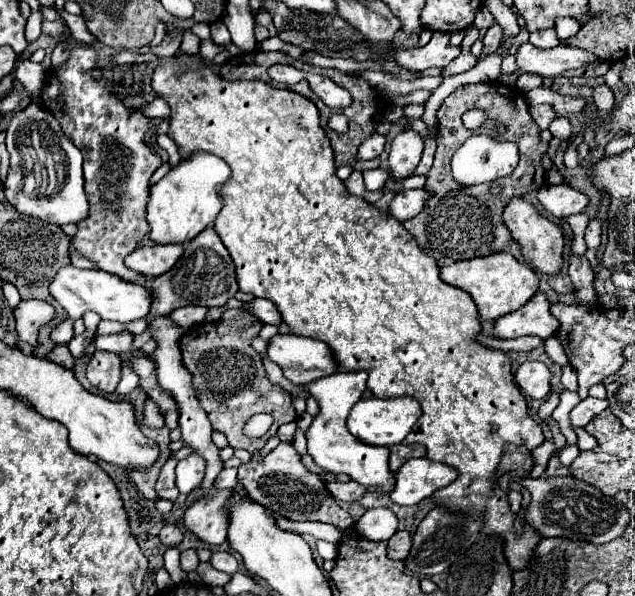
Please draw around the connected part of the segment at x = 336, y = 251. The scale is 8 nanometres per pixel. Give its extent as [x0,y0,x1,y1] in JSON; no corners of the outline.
[152,56,544,570]

